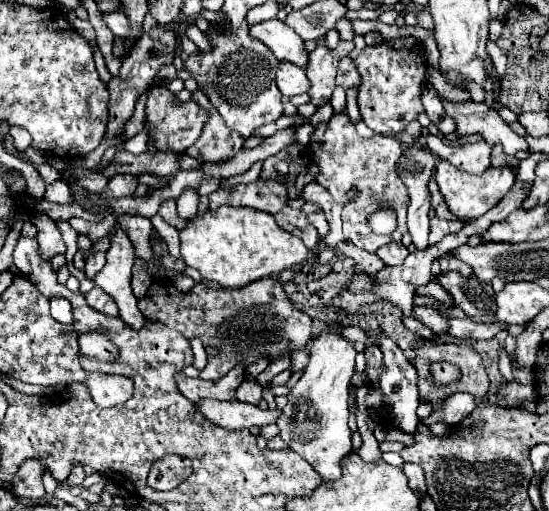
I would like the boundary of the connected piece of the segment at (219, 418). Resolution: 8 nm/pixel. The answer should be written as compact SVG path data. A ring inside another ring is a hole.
M199 400L197 402L199 412L213 424L225 428L225 430L243 430L243 428L251 428L251 426L263 426L263 424L271 424L279 418L279 410L259 410L253 404L245 404L239 400L231 400L231 402L217 402L217 400Z

